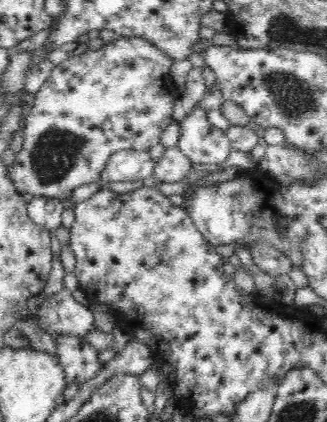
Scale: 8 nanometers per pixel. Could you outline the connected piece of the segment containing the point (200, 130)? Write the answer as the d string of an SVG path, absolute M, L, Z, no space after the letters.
M196 102L192 112L180 122L181 135L177 148L182 152L182 155L188 158L191 164L222 164L231 154L231 142L225 131L215 128L208 119L208 112Z

